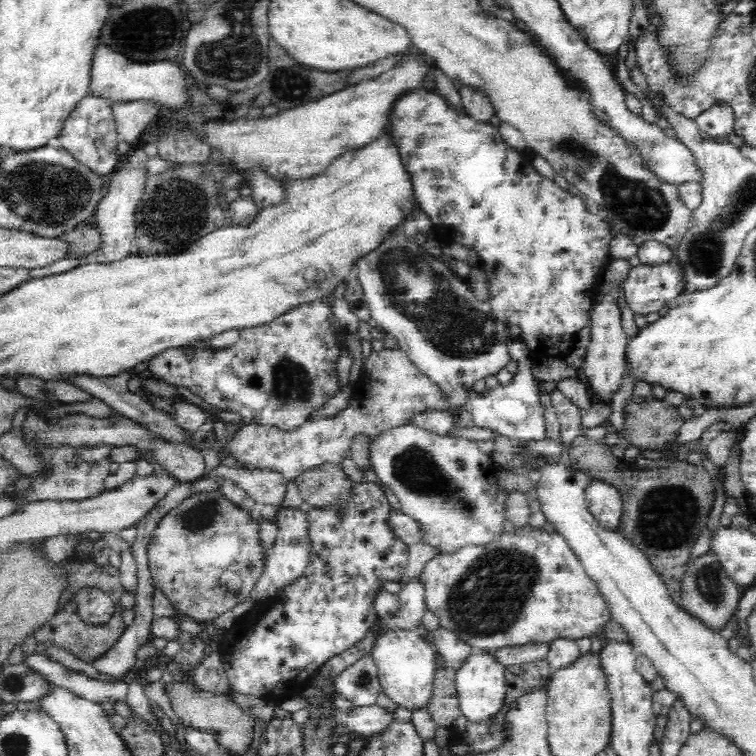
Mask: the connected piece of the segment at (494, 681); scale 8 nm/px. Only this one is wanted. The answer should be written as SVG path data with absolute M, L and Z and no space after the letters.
M473 649L465 658L465 662L460 664L460 668L455 669L457 699L461 714L466 717L467 721L482 722L501 710L507 687L504 671L505 666L496 661L494 654L487 653L484 649Z

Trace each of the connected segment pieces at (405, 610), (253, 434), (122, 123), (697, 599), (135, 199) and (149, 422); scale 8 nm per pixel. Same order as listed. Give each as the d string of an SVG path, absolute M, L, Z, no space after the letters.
M421 572L410 578L399 591L400 610L397 617L381 620L382 629L408 628L413 629L416 622L421 622L425 606L425 588L421 581Z
M384 347L380 351L372 350L366 360L366 368L363 373L368 378L370 391L364 392L365 398L352 400L350 406L346 410L342 410L338 416L334 418L312 417L294 429L280 429L272 424L240 424L234 430L231 429L228 440L218 451L220 462L226 464L231 460L233 466L244 469L272 468L285 479L291 480L324 462L335 462L340 465L340 460L345 455L350 454L349 449L352 440L359 433L364 433L372 442L374 437L378 437L382 432L385 432L386 428L392 428L393 425L413 423L413 414L425 412L426 409L442 411L441 393L438 392L437 387L432 385L432 382L415 368L415 364L408 358L408 355L400 349Z
M120 100L113 102L116 128L119 129L120 141L131 144L144 132L158 111L162 108L155 100Z
M709 550L693 560L682 577L680 607L704 623L704 626L718 633L731 622L743 593L744 589L726 574L716 555Z
M136 148L134 153L127 158L127 161L120 164L120 167L107 179L104 196L97 204L94 212L97 231L100 233L100 244L92 252L91 261L110 264L130 255L130 246L135 241L136 234L134 210L136 210L142 192L144 192L145 181L148 176L145 171L147 160L149 158L144 153L144 149Z
M127 372L103 378L92 377L90 374L71 374L70 377L63 379L62 382L76 386L79 390L90 394L92 398L100 399L106 405L112 407L115 414L122 415L134 423L138 423L144 428L152 430L152 433L167 442L185 443L191 433L186 432L182 427L176 425L176 420L165 416L163 412L156 411L140 394L129 391L127 384L130 379L131 377Z

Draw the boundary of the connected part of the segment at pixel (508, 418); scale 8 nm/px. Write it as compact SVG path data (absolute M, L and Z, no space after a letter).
M507 327L507 345L511 353L511 360L517 362L518 371L507 386L496 386L494 389L486 389L478 394L472 391L472 400L467 410L472 416L475 426L492 429L502 436L508 437L518 446L520 443L528 443L530 440L548 440L548 430L544 417L544 408L541 406L538 382L534 379L531 365L533 358L526 343L517 337L511 337Z

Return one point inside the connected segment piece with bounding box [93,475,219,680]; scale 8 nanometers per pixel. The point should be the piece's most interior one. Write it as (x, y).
(119, 660)

